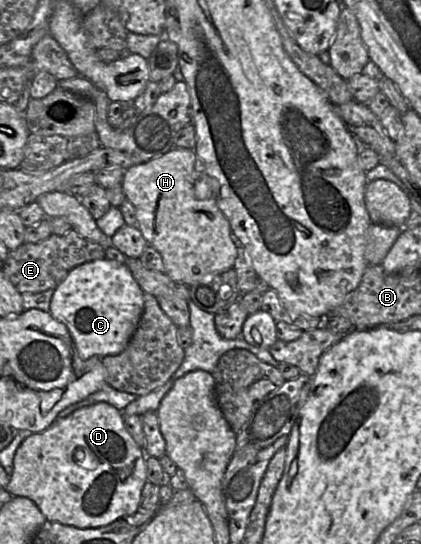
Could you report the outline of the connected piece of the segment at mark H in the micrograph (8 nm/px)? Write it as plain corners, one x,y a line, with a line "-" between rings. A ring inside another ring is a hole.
174,147
167,153
159,157
153,158
148,162
143,162
131,166
125,171
124,178
122,180
122,189
125,194
125,197
133,204
135,208
135,216
138,220
138,229
142,233
145,240
148,242
148,245
155,248
162,256
162,260
165,266
165,273
167,274
167,276
171,280
177,283
183,283
187,286
191,286
192,284
195,284
201,281
203,278
211,276
213,274
217,274
217,273
225,272
229,269
233,269
237,257
237,247
235,246
231,238
232,229
230,223
228,219
225,217
225,215
222,213
222,211
219,209
219,207
217,206
216,199
214,197
211,197
200,200
195,196
194,185
199,174
204,174
204,173
200,170
200,162
195,153
195,150
188,148

